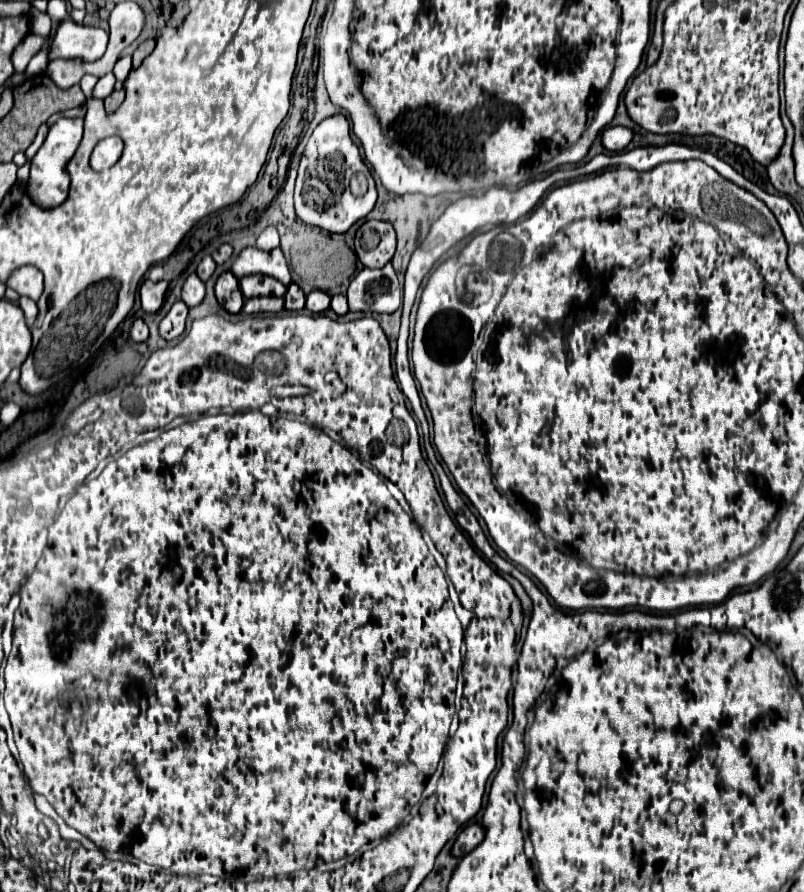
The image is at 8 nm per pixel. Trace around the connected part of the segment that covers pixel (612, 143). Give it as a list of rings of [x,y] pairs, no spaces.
[[[610,126],[602,132],[602,144],[606,150],[612,152],[622,152],[632,142],[632,138],[634,138],[632,130],[624,126]]]

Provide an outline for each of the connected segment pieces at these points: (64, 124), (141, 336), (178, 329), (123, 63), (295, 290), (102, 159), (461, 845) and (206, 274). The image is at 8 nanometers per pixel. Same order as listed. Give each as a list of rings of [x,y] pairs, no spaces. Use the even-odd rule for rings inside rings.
[[[62,118],[52,126],[50,132],[50,142],[48,136],[42,144],[42,148],[36,152],[36,156],[30,162],[30,180],[26,184],[26,194],[30,200],[40,206],[40,208],[54,208],[60,206],[66,200],[66,194],[54,194],[56,192],[66,192],[68,190],[68,174],[66,174],[66,164],[74,156],[76,148],[80,146],[82,140],[82,118]]]
[[[136,320],[132,324],[132,330],[130,330],[130,336],[134,342],[146,342],[148,340],[148,326],[144,324],[144,320]]]
[[[176,302],[170,312],[164,316],[164,320],[160,322],[160,336],[164,340],[176,340],[182,336],[184,332],[184,324],[186,324],[186,316],[188,316],[188,308],[182,302]]]
[[[122,56],[122,58],[116,62],[116,66],[114,66],[114,74],[116,74],[116,80],[118,80],[118,82],[116,82],[116,88],[118,88],[118,90],[122,88],[126,76],[128,76],[128,72],[130,72],[130,68],[132,68],[130,56]]]
[[[292,282],[292,284],[288,286],[288,292],[286,292],[284,300],[286,300],[286,310],[296,312],[296,310],[302,310],[302,308],[304,308],[306,294],[302,292],[302,288],[300,288],[298,284],[294,284],[294,282]]]
[[[106,138],[92,152],[92,168],[106,170],[118,160],[120,154],[122,154],[122,140],[120,138]]]
[[[480,822],[468,824],[468,826],[458,834],[458,838],[456,838],[456,842],[454,842],[454,848],[452,848],[452,854],[454,854],[454,856],[464,856],[464,854],[472,852],[472,850],[480,844],[482,838],[484,838],[484,826],[482,826]]]
[[[206,256],[206,258],[200,262],[200,266],[198,266],[198,276],[200,276],[200,280],[202,280],[202,282],[208,282],[210,276],[214,274],[214,270],[216,270],[216,264],[214,264],[212,256]]]

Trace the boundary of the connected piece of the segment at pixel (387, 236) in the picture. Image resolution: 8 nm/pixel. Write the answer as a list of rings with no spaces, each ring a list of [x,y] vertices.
[[[370,220],[370,222],[366,222],[366,226],[374,228],[374,232],[380,236],[380,242],[372,250],[358,250],[360,260],[368,268],[382,268],[384,264],[388,264],[392,260],[394,250],[396,250],[394,228],[392,228],[392,224],[378,222],[378,220]]]

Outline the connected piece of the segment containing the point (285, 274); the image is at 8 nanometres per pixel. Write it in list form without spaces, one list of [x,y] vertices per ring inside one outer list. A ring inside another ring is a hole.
[[[244,248],[232,266],[232,274],[236,278],[252,274],[274,276],[284,286],[290,284],[290,270],[280,248],[274,248],[272,252],[264,252],[258,248]]]

